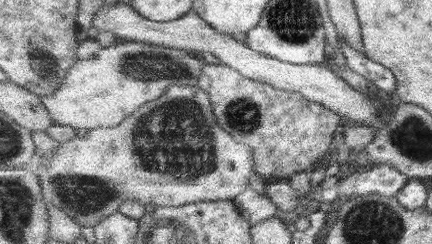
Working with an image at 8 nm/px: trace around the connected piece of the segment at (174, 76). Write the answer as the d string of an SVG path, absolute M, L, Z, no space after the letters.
M119 40L97 56L79 59L68 71L66 81L52 94L41 96L55 125L75 129L114 128L126 122L148 102L161 98L171 85L195 86L204 61L190 51Z

